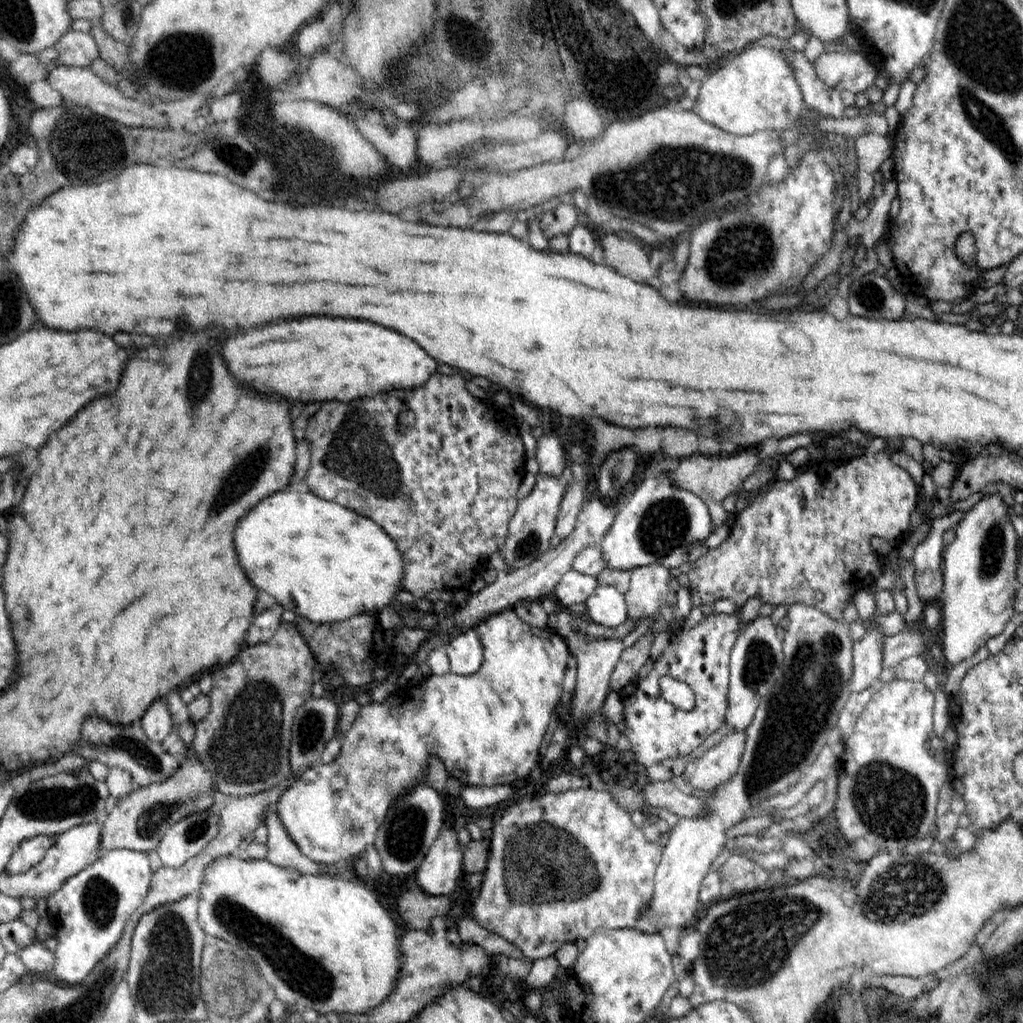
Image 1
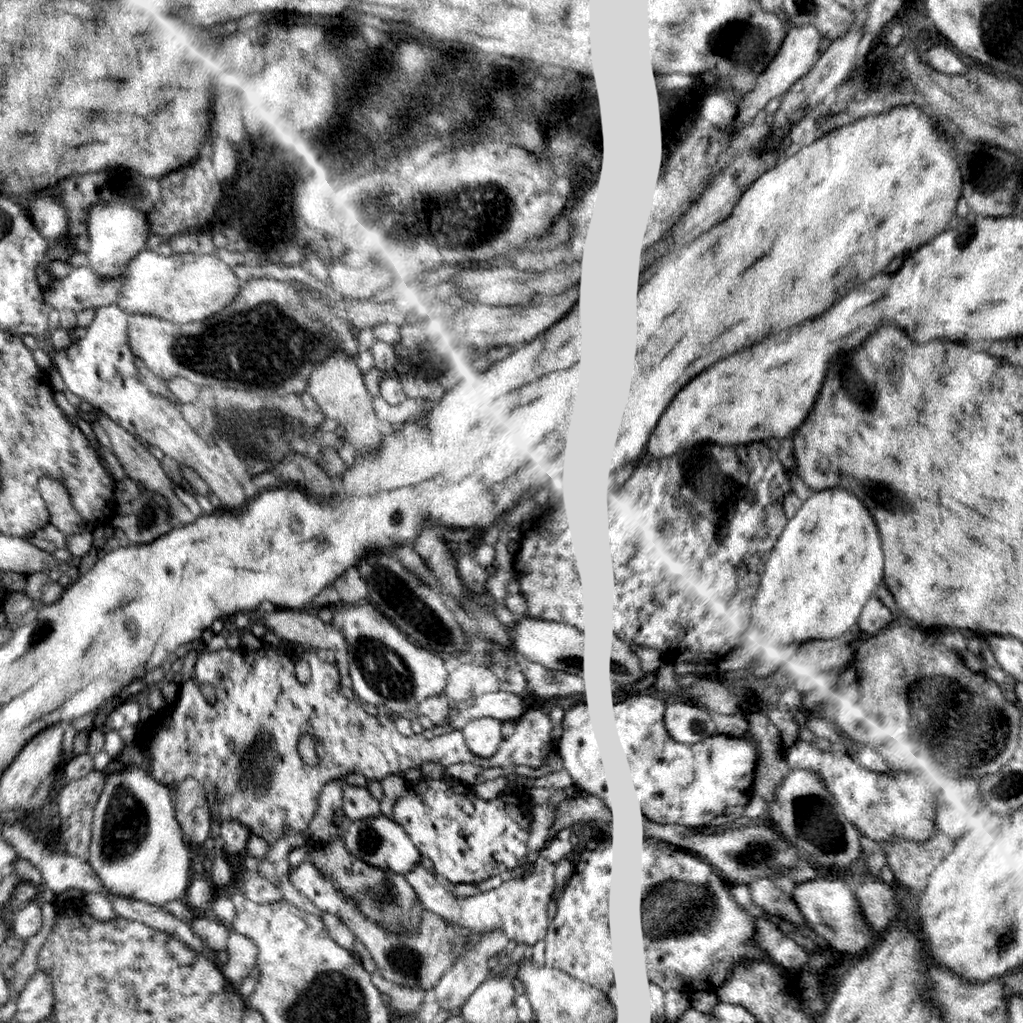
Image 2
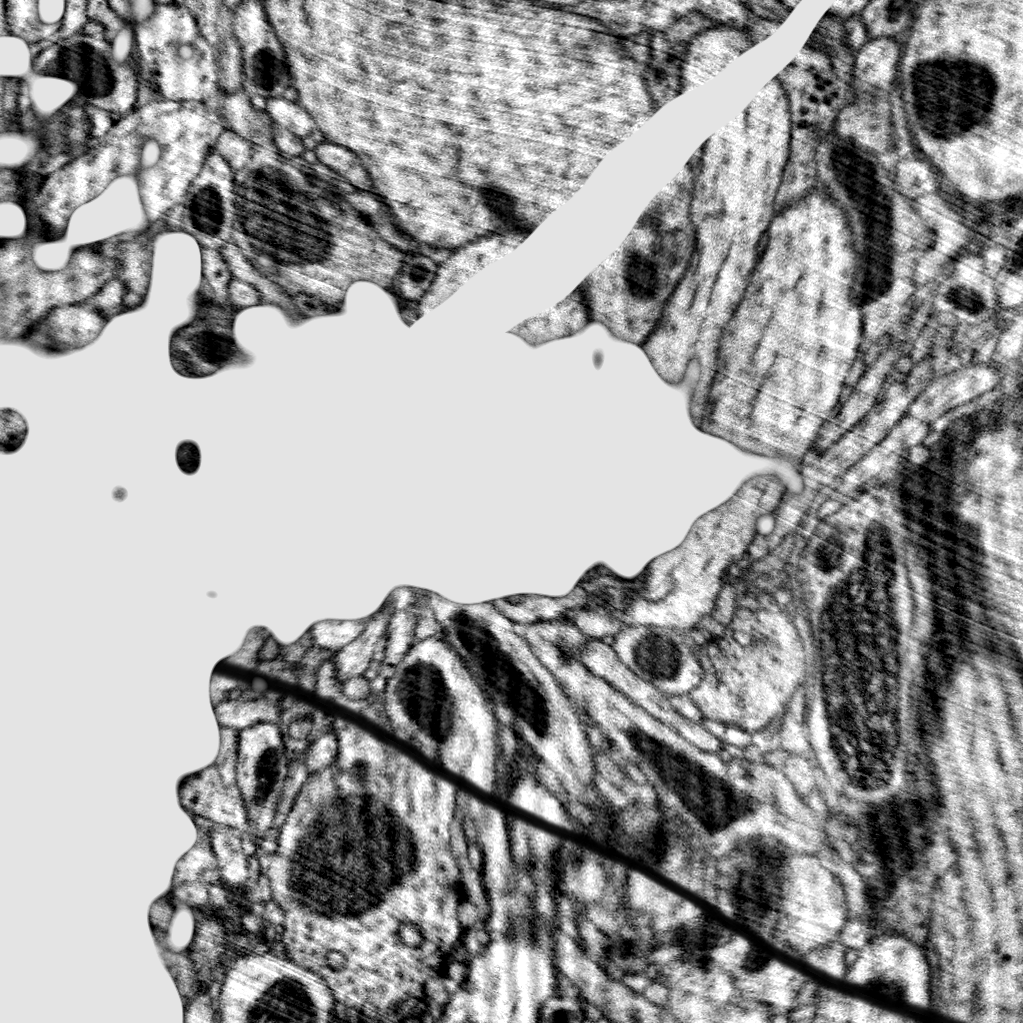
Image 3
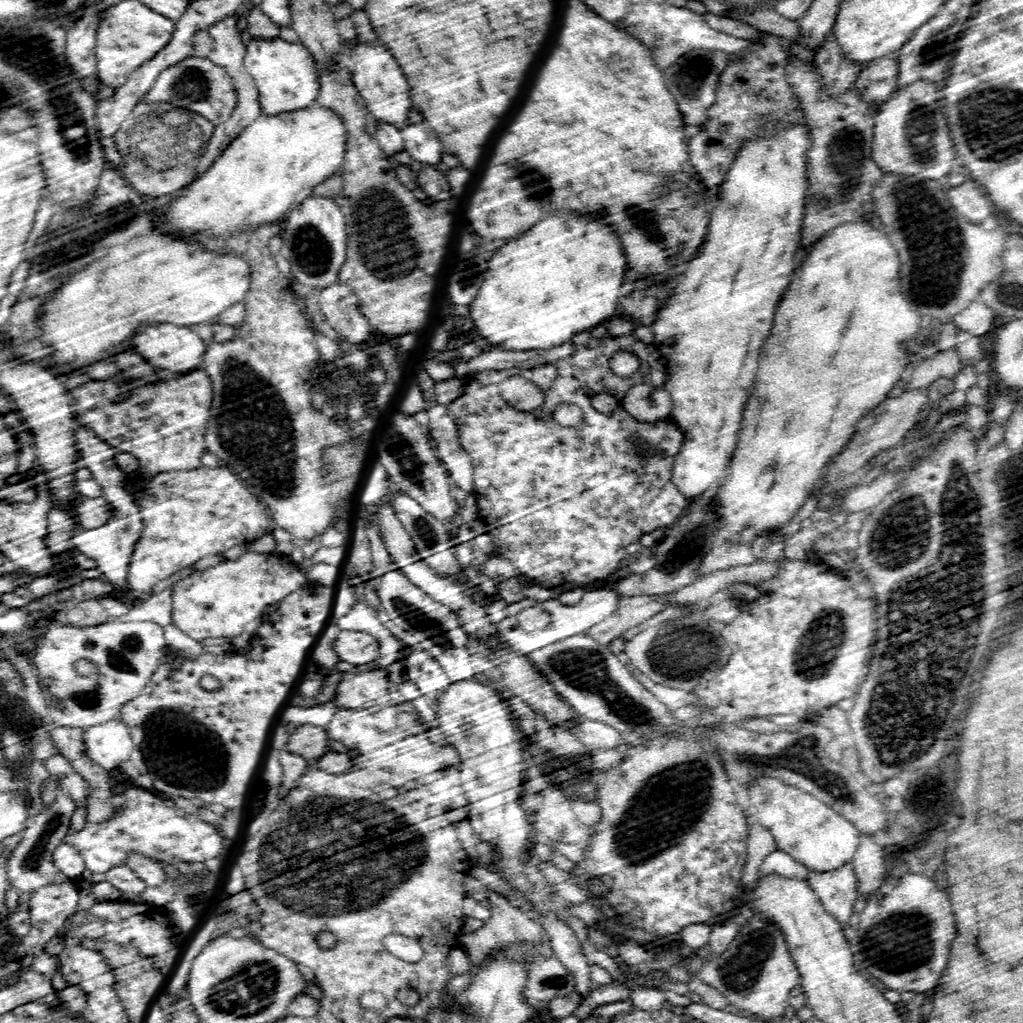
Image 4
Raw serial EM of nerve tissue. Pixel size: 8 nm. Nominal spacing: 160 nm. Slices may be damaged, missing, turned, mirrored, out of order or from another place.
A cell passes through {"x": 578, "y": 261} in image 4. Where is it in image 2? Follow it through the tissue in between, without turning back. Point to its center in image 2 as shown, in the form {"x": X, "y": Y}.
{"x": 827, "y": 559}

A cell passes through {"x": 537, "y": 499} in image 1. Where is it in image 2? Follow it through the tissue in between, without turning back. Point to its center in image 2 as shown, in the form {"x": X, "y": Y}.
{"x": 552, "y": 643}

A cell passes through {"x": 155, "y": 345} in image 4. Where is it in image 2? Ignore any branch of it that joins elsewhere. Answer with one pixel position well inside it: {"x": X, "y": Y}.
{"x": 826, "y": 900}

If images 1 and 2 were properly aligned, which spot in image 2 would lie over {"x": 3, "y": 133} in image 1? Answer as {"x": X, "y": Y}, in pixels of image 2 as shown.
{"x": 953, "y": 23}

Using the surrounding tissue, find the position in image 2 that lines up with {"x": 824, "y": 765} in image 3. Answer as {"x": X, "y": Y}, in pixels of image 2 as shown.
{"x": 332, "y": 259}

